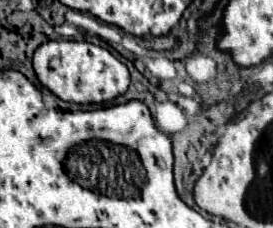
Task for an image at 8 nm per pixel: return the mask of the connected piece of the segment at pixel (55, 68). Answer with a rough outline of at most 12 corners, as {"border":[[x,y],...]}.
{"border":[[87,41],[33,53],[43,87],[69,103],[105,103],[129,69]]}

